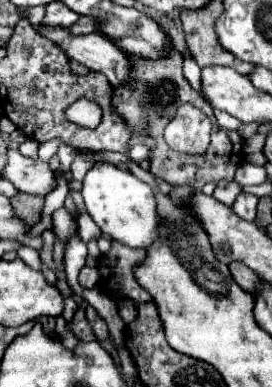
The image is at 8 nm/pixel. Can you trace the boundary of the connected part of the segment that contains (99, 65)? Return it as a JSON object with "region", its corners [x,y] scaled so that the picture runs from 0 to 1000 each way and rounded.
{"region":[[[147,62],[140,88],[221,119],[257,155],[390,191],[404,217],[449,217],[449,207],[463,207],[463,145],[449,145],[449,134],[434,134],[434,124],[368,83],[279,93],[250,72]]]}

